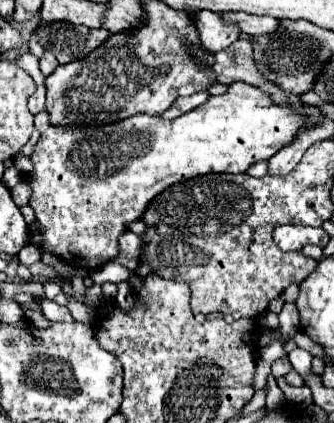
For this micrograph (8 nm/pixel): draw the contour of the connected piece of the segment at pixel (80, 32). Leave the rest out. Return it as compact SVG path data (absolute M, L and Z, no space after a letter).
M53 22L53 26L39 26L37 36L39 36L39 44L43 48L51 50L55 54L55 58L59 60L59 64L69 64L73 60L85 58L89 52L93 52L97 46L101 46L111 36L111 32L107 28L85 32L85 26L71 26L69 22Z

